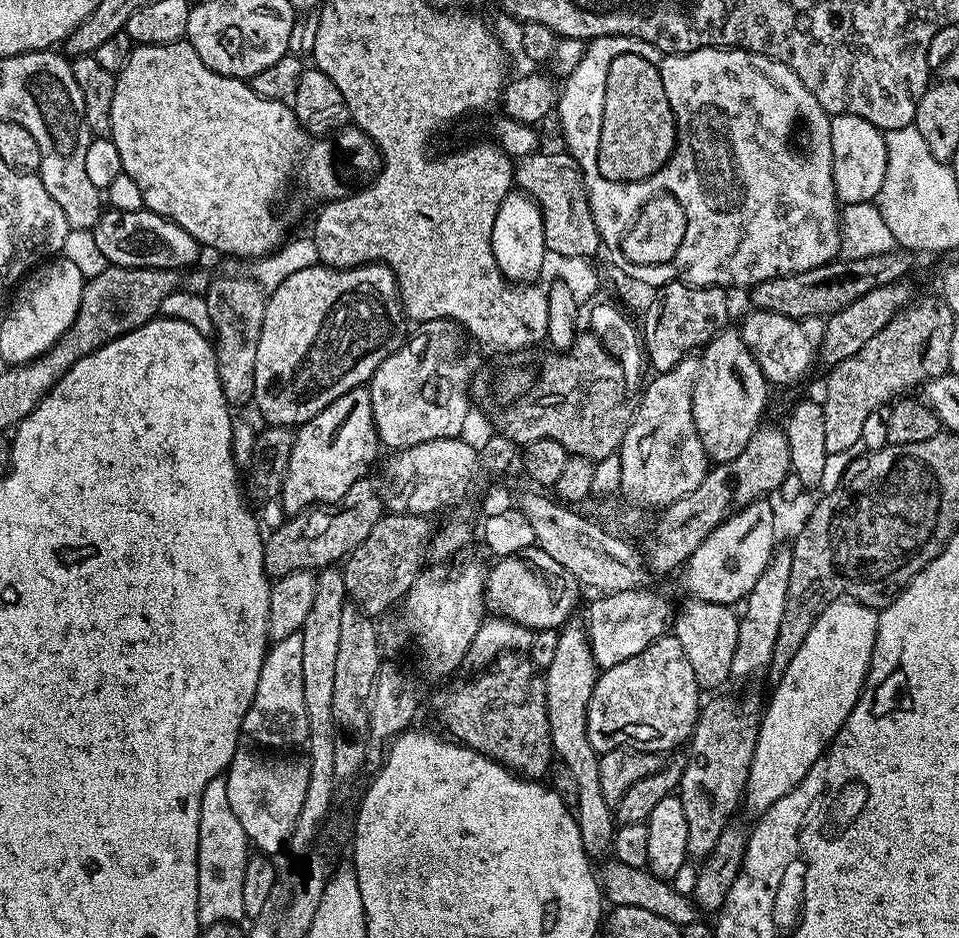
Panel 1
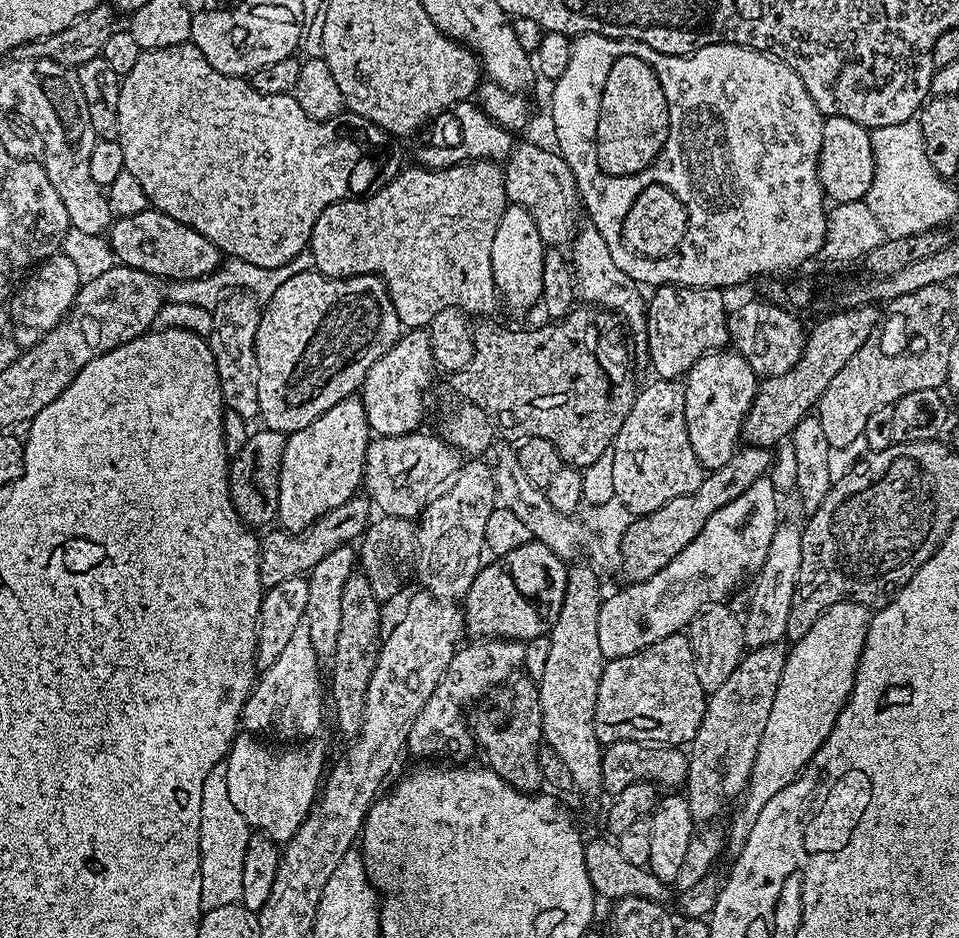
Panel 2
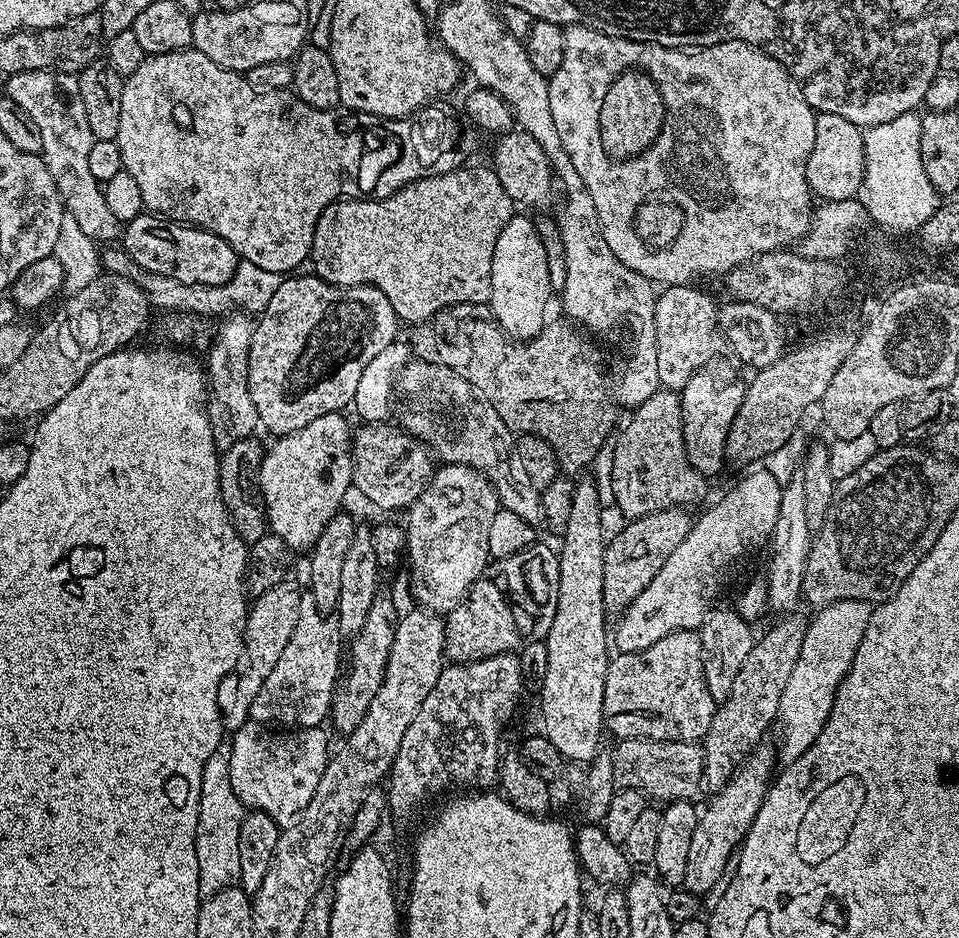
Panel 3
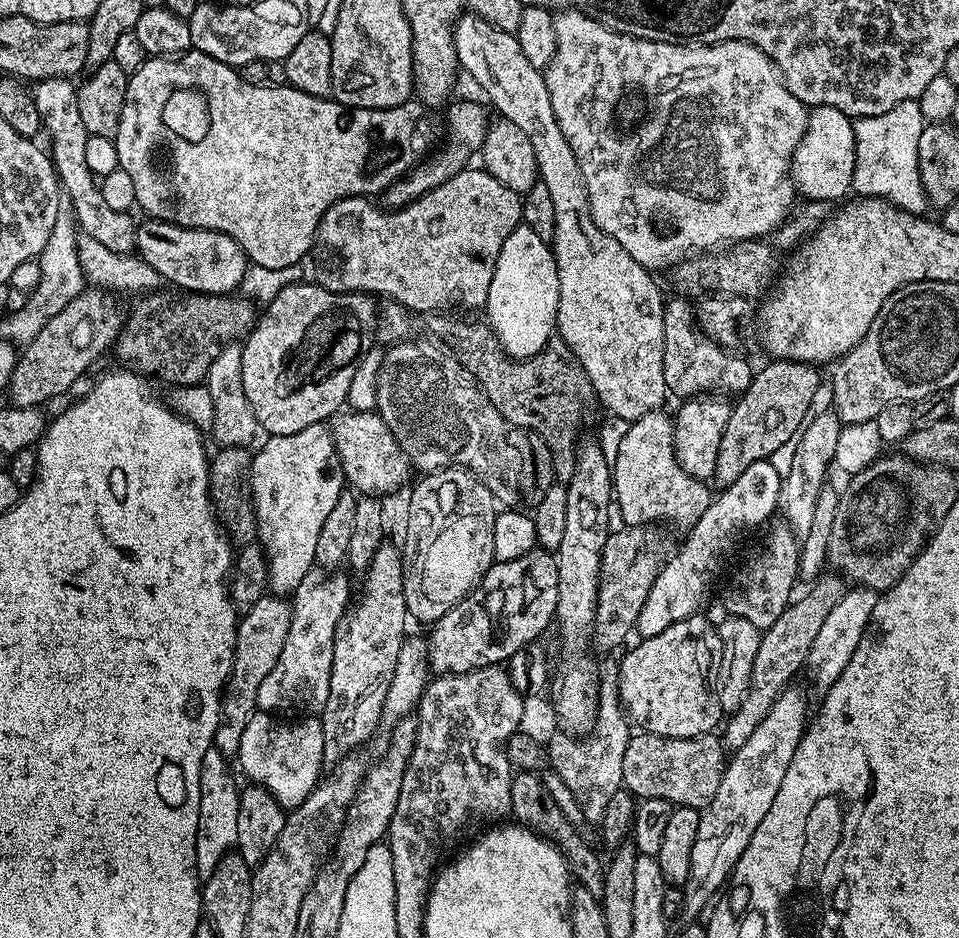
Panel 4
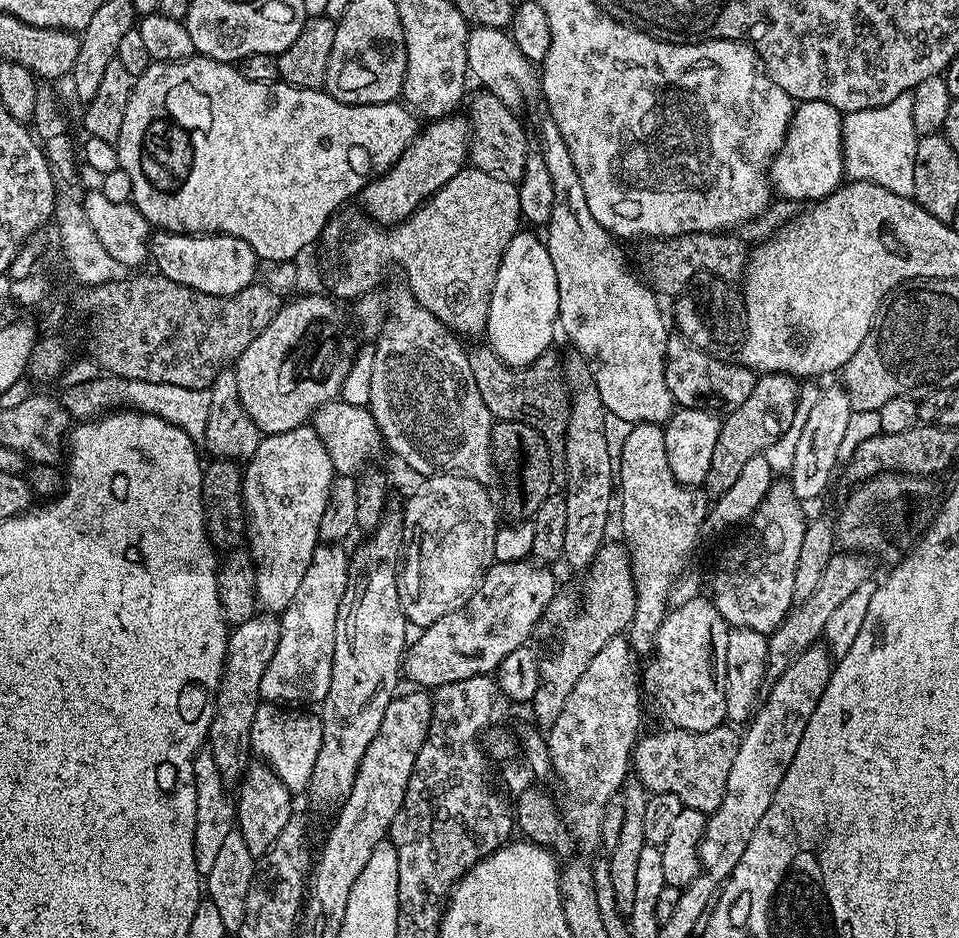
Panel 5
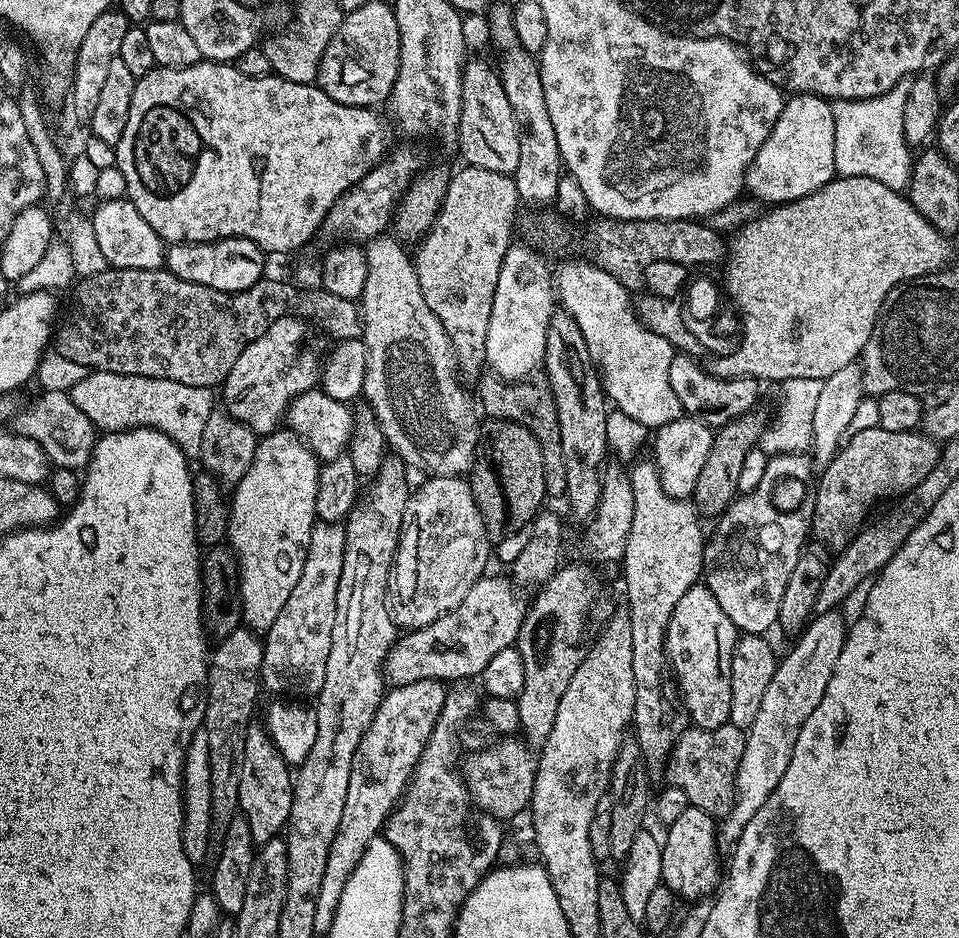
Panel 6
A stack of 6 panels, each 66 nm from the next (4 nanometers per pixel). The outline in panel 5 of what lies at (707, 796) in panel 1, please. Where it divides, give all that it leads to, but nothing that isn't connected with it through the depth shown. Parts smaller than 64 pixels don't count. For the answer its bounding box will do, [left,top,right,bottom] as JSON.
[768,550,873,677]

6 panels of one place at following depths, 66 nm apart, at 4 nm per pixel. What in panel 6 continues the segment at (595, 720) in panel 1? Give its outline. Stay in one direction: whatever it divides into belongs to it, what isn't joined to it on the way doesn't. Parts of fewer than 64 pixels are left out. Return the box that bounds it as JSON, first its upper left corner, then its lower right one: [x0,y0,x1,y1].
[664,582,737,728]

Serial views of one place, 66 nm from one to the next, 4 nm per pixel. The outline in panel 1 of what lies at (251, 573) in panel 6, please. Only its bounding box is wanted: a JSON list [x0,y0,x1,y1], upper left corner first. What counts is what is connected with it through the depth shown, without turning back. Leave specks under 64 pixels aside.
[278,386,382,514]

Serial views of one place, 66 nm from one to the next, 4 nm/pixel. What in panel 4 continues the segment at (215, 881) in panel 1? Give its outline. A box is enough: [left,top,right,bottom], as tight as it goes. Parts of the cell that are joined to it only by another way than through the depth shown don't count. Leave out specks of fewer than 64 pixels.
[196,750,241,881]

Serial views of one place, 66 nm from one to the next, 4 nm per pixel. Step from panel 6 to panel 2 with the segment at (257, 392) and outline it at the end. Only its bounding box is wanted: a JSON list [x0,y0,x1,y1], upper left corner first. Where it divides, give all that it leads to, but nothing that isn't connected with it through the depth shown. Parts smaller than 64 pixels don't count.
[256,270,401,434]

